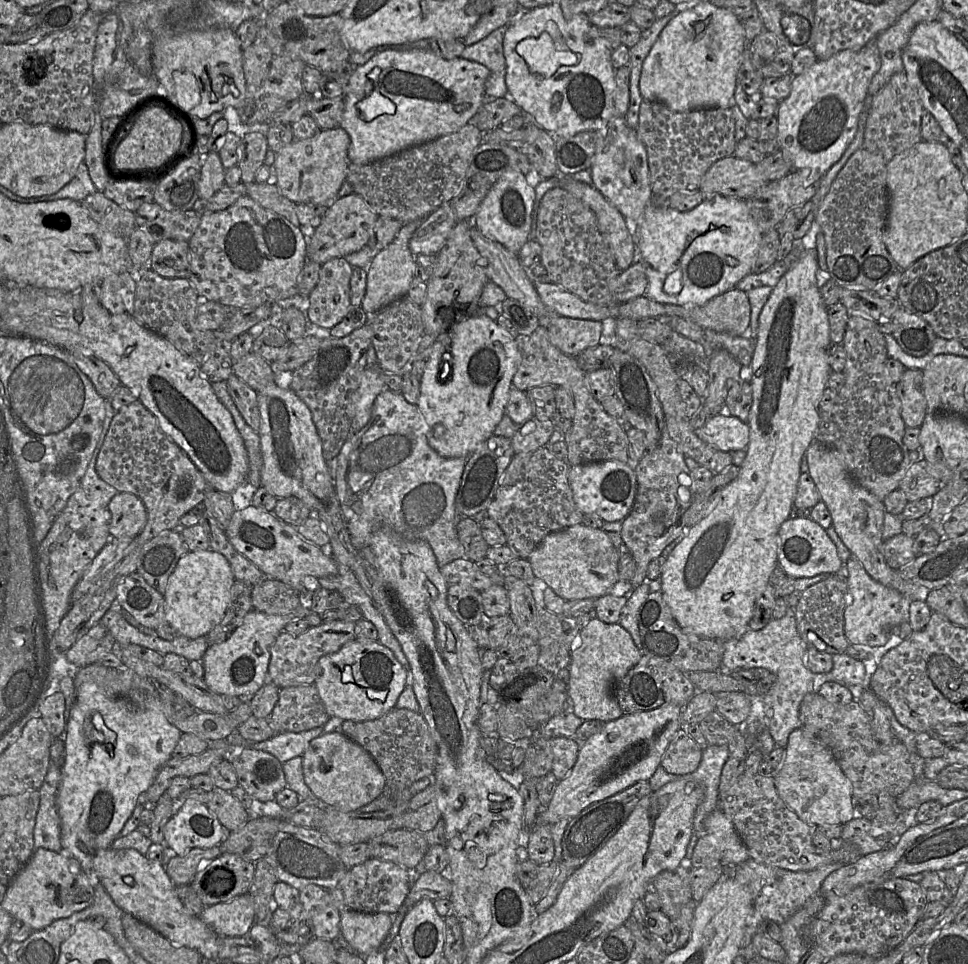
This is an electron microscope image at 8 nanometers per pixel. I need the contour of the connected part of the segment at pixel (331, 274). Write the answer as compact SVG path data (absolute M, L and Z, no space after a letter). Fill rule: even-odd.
M335 257L321 265L316 287L309 294L308 316L321 327L331 329L351 308L350 279L353 272L344 257Z

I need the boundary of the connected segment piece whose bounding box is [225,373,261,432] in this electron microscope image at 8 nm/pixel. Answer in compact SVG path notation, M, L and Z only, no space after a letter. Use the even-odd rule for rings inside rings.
M234 373L225 382L232 399L246 423L253 430L259 432L261 416L258 404L258 392Z

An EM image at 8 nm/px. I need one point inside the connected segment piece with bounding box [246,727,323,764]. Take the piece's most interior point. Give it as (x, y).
(284, 746)

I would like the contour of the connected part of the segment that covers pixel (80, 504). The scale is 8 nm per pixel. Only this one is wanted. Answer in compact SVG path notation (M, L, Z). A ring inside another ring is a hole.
M106 399L103 428L86 473L77 490L69 498L66 507L54 521L45 539L40 542L42 581L40 605L45 614L49 641L53 639L62 619L71 607L71 597L75 586L110 540L111 513L109 503L119 491L100 478L96 471L96 463L116 412L110 401Z

